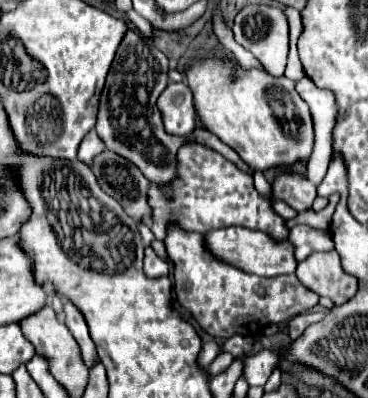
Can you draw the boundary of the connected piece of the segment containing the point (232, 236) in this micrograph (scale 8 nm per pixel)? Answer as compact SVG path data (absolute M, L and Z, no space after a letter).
M227 227L227 229L211 229L205 233L207 251L215 255L215 259L223 259L225 263L231 263L233 267L239 267L241 271L247 271L251 275L259 277L277 277L277 275L289 275L296 271L297 261L294 257L293 245L289 239L275 243L269 235L263 231L253 231L245 227Z

